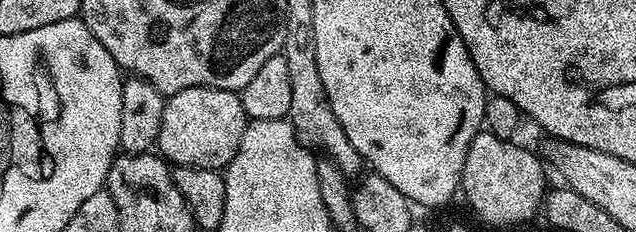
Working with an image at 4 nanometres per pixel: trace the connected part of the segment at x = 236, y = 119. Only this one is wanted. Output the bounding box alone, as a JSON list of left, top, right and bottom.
[156,88,246,170]

